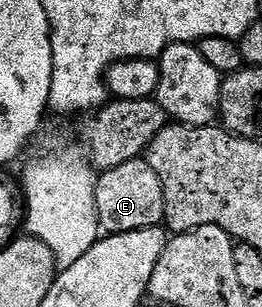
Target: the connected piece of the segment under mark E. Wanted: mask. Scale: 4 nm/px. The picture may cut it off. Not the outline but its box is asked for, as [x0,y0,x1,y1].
[96,158,164,234]

